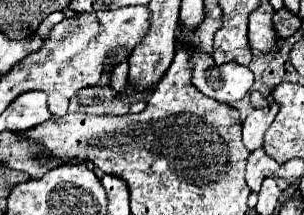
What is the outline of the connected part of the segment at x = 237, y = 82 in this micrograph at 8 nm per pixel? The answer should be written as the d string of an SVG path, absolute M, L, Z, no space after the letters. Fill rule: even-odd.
M195 53L193 57L193 85L207 97L229 103L243 99L253 85L253 73L237 63L215 65L209 55Z

